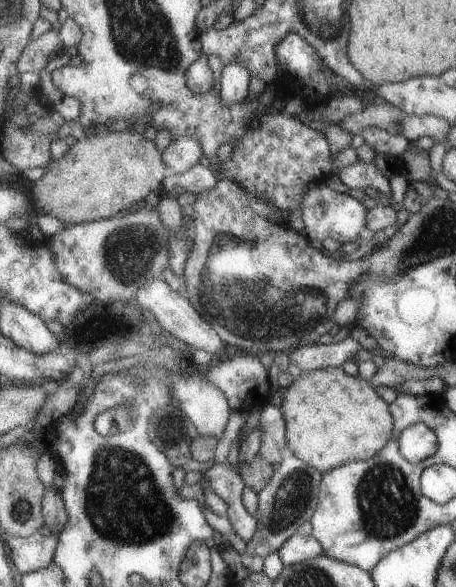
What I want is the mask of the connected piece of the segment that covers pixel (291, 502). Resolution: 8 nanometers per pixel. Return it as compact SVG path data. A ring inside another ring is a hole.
M290 453L278 464L271 482L258 492L259 510L257 510L256 519L260 522L260 527L248 542L247 554L249 556L261 556L264 559L278 552L287 540L297 534L302 524L313 518L317 508L320 474L305 460Z

